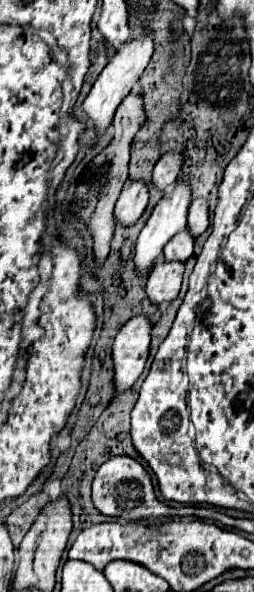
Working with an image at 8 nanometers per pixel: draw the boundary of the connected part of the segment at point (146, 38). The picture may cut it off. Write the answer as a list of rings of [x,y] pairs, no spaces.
[[[148,30],[144,36],[138,36],[138,38],[128,38],[124,42],[124,46],[120,46],[114,54],[114,58],[106,64],[106,68],[100,72],[100,76],[96,78],[92,90],[88,92],[86,100],[84,100],[84,112],[88,118],[92,118],[98,134],[104,134],[108,130],[108,126],[112,124],[112,118],[114,118],[114,112],[116,108],[120,106],[120,102],[126,98],[126,94],[130,94],[132,86],[140,80],[144,68],[148,66],[150,62],[150,56],[152,56],[152,50],[154,50],[154,34]]]

